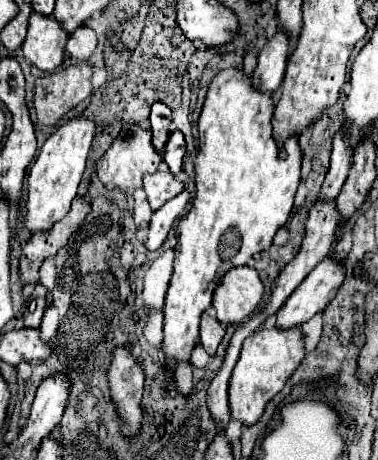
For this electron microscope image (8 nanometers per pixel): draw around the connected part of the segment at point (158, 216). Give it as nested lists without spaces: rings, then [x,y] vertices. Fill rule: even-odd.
[[[184,190],[182,194],[178,194],[176,198],[166,202],[160,210],[156,210],[152,214],[150,232],[148,232],[148,240],[146,240],[146,248],[148,250],[158,250],[162,246],[162,242],[168,236],[172,224],[186,214],[186,206],[188,206],[190,198],[192,198],[190,192]]]

